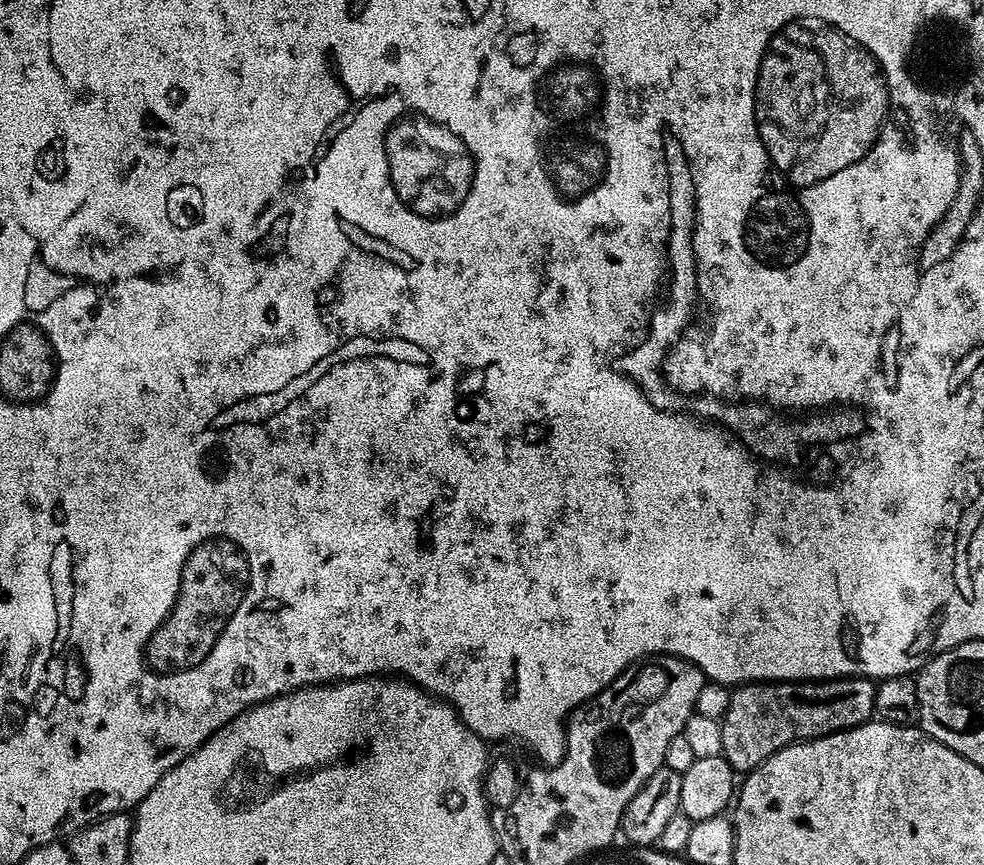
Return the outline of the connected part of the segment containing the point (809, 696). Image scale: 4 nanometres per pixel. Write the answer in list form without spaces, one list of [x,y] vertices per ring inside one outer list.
[[[862,676],[741,684],[731,693],[729,708],[718,724],[719,751],[730,762],[733,772],[747,774],[786,746],[867,724],[875,710],[876,684]]]

